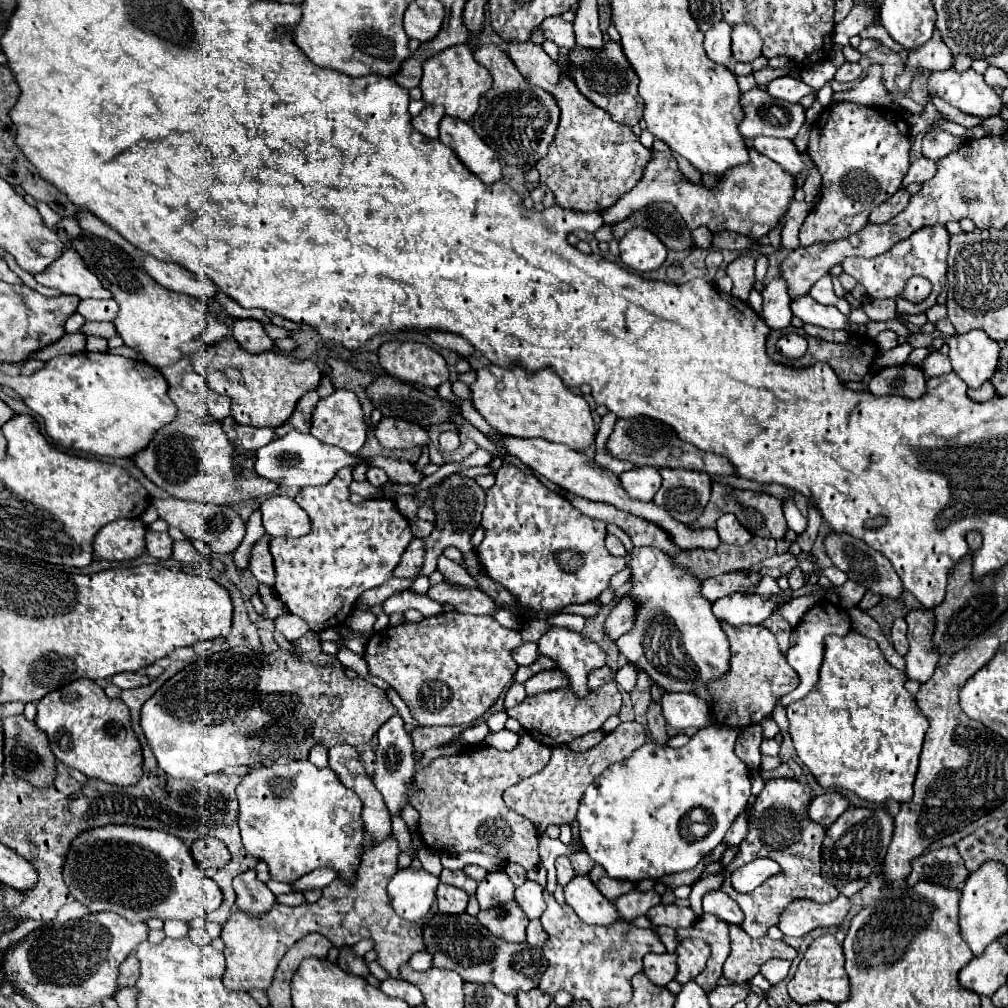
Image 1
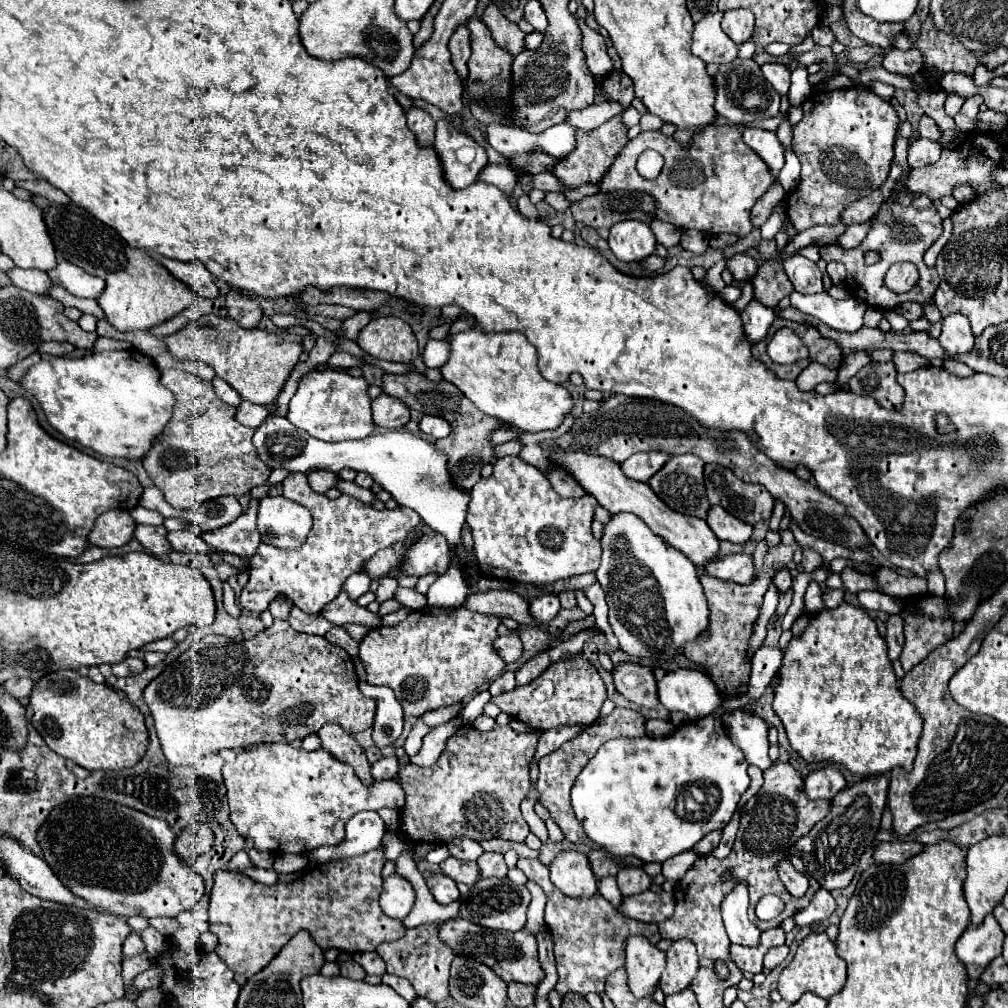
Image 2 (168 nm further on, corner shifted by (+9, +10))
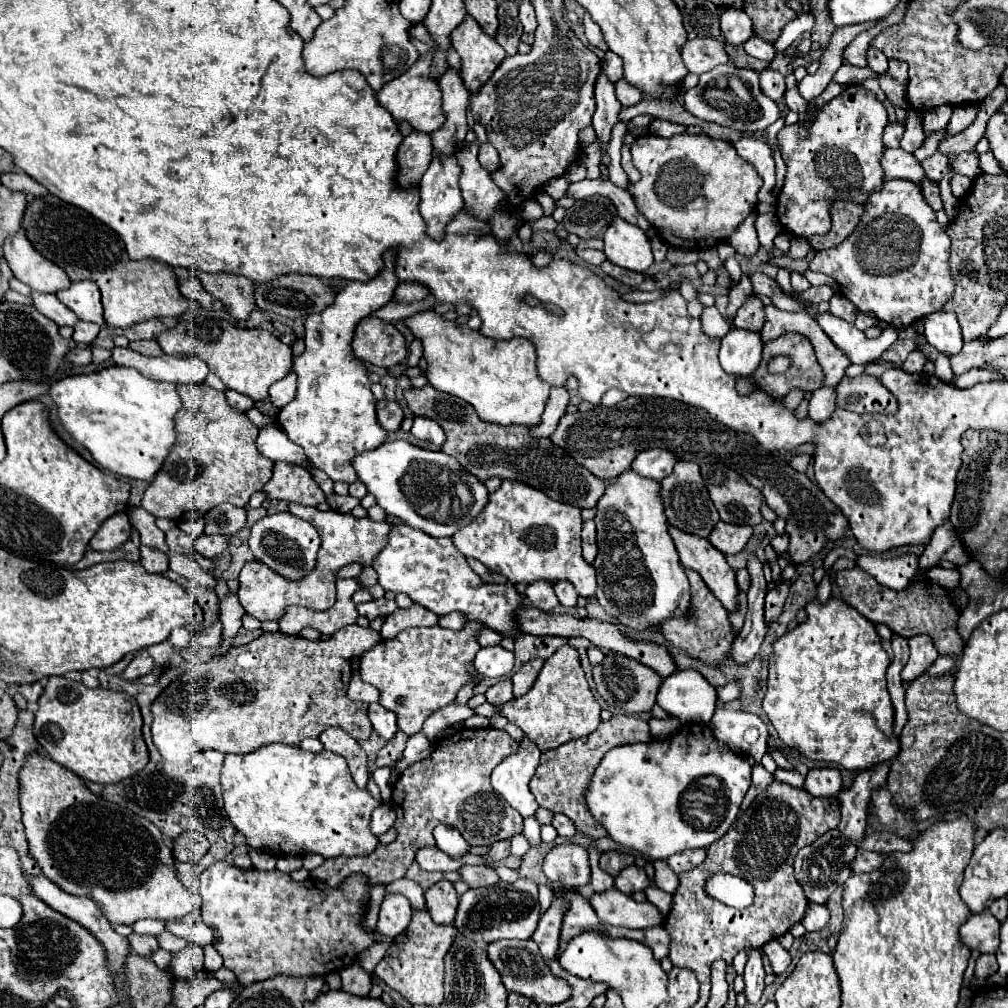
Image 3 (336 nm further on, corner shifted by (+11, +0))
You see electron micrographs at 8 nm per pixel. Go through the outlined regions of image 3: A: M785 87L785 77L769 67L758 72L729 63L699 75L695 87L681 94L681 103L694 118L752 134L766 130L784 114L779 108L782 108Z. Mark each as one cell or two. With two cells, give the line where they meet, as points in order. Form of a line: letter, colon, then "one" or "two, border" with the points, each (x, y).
A: two, border (758, 72), (760, 89), (780, 104)

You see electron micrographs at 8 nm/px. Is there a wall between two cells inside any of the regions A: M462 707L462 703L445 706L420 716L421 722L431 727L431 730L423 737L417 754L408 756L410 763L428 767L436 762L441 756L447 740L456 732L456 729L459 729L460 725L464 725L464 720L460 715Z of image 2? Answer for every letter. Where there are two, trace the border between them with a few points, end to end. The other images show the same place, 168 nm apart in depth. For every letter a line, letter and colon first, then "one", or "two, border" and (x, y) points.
A: two, border (459, 715), (457, 714), (451, 719), (431, 727)

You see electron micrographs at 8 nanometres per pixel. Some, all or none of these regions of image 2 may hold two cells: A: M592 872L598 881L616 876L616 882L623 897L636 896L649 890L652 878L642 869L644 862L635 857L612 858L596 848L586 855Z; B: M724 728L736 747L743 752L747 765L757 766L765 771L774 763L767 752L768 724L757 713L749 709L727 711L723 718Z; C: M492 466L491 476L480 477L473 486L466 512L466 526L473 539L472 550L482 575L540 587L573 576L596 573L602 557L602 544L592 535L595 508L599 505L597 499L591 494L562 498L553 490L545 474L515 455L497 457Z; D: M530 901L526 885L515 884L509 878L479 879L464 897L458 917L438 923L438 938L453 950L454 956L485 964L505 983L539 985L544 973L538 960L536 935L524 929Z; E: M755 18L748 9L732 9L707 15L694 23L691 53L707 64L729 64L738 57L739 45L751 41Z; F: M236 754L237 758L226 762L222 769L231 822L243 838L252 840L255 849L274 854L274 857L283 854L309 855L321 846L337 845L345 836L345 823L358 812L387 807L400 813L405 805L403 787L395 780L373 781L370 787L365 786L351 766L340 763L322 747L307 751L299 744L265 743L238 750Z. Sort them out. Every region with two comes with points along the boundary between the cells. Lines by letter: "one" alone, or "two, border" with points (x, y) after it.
A: two, border (641, 867), (623, 867), (616, 877)
B: one
C: one
D: two, border (458, 917), (469, 919), (472, 922), (495, 930), (516, 931), (521, 928), (523, 929)
E: two, border (724, 13), (720, 21), (720, 27), (738, 45)
F: one

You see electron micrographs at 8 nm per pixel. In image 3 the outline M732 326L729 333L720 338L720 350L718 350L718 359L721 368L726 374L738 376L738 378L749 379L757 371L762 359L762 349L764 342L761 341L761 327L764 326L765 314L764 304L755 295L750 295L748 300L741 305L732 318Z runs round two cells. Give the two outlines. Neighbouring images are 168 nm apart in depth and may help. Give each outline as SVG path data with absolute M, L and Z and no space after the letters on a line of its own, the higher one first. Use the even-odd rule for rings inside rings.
M750 295L748 300L741 305L732 318L732 327L760 333L764 326L764 304L755 295Z
M731 326L731 330L726 336L720 338L720 350L718 350L718 359L721 368L726 374L738 376L738 378L749 379L757 371L762 359L762 349L764 342L761 341L761 335L758 332L736 329Z

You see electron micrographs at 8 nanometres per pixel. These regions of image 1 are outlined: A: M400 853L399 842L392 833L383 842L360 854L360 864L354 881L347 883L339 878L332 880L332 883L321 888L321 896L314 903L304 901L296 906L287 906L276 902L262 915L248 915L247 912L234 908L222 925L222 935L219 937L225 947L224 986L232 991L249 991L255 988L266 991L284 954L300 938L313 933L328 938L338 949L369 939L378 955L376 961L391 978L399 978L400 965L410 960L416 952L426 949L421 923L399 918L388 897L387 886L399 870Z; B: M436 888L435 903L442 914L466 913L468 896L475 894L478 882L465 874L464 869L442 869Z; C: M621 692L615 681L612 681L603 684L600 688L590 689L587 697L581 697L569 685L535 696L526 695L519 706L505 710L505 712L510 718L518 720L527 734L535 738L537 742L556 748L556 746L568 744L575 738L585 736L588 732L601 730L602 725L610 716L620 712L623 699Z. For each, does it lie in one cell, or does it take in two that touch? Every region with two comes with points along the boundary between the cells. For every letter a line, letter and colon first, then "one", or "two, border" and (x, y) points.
A: one
B: two, border (440, 883), (460, 887), (468, 895)
C: one

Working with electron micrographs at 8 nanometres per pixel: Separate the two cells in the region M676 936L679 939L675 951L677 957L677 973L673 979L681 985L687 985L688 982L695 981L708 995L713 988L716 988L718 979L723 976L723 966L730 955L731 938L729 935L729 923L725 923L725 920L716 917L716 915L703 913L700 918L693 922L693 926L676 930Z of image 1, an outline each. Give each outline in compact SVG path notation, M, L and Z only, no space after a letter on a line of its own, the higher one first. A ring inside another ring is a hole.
M703 913L689 928L676 930L677 939L699 938L708 943L711 954L707 960L705 970L697 978L696 984L708 995L716 988L718 979L723 976L723 966L731 951L729 923L725 920Z
M699 938L679 939L676 947L677 973L673 979L681 985L695 981L705 970L711 954L708 943Z

